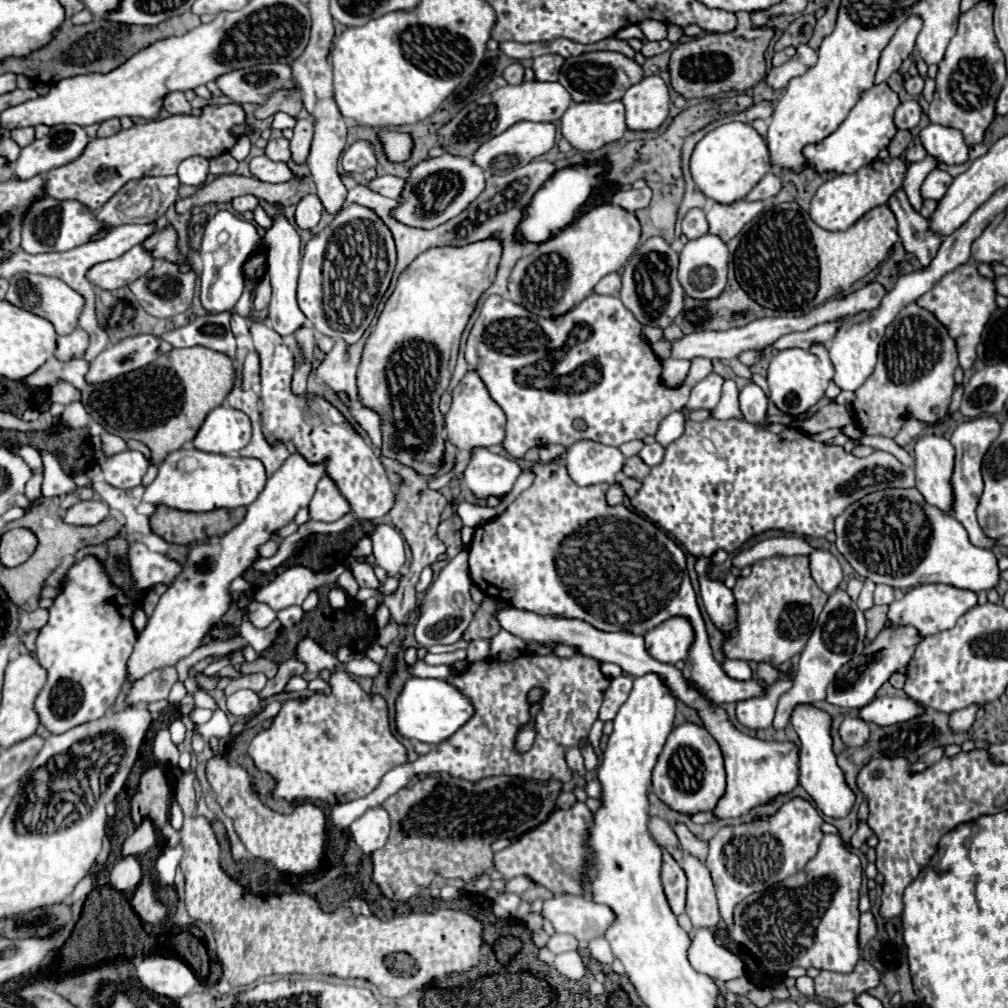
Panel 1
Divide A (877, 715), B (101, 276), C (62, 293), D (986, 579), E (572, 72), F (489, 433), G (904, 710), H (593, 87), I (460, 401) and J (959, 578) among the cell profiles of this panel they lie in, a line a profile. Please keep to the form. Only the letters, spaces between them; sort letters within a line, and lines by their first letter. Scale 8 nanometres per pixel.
A G
B
C
D J
E H
F I

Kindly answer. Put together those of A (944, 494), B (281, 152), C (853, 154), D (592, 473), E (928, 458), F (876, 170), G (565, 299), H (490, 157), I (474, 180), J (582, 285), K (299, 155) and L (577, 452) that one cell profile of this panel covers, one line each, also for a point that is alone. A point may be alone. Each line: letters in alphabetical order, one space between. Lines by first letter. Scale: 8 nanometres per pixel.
A E
B
C
D L
F
G J
H
I
K

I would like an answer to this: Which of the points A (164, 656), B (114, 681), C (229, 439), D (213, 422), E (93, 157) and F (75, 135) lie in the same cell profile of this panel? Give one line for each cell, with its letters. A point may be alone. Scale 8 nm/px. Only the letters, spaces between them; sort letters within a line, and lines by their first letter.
A
B
C D
E
F

